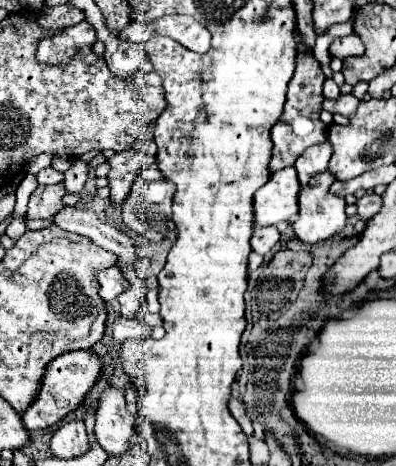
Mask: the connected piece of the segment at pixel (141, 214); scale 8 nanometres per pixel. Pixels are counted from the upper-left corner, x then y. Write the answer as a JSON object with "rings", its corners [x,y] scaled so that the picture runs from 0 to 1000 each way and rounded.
{"rings":[[[346,380],[321,431],[311,436],[311,479],[366,504],[376,517],[412,517],[442,491],[432,470],[432,423],[442,397],[432,388],[366,388]]]}

